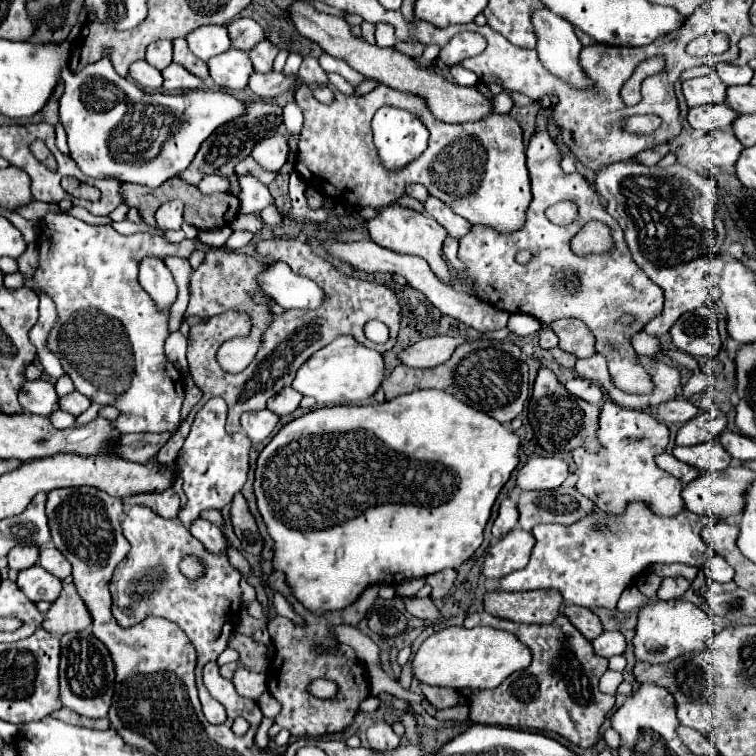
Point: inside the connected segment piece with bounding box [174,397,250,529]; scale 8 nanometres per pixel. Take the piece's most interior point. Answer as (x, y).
(213, 464)

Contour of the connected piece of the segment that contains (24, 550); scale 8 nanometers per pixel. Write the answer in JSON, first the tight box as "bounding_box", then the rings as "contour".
{"bounding_box":[8,547,38,571],"contour":[[[14,547],[8,551],[8,567],[14,571],[22,571],[32,567],[38,561],[38,547]]]}

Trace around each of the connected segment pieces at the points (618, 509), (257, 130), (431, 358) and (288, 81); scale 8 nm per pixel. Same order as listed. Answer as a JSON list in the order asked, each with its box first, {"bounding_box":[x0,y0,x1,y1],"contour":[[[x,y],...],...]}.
[{"bounding_box":[572,401,684,517],"contour":[[[612,401],[602,405],[598,441],[602,449],[598,453],[586,453],[584,449],[574,449],[572,457],[576,463],[576,489],[594,501],[598,509],[614,517],[622,515],[626,505],[642,501],[658,517],[674,517],[684,511],[682,501],[682,483],[676,477],[670,477],[666,471],[660,471],[654,463],[654,457],[660,455],[668,445],[668,427],[658,423],[644,411],[624,409]]]},{"bounding_box":[180,103,288,195],"contour":[[[248,103],[250,109],[246,113],[246,117],[242,117],[242,121],[232,121],[230,125],[222,125],[222,129],[216,129],[200,147],[200,151],[196,153],[194,161],[190,163],[190,167],[180,175],[184,181],[188,183],[198,183],[204,175],[222,175],[222,177],[230,177],[236,185],[234,189],[234,195],[240,193],[238,189],[238,181],[236,181],[236,175],[234,175],[234,167],[252,151],[254,143],[266,139],[266,137],[272,137],[274,133],[280,133],[280,135],[286,135],[288,137],[288,129],[282,121],[282,107],[278,105],[270,105],[270,103]]]},{"bounding_box":[398,337,464,367],"contour":[[[428,337],[422,339],[410,347],[406,347],[402,353],[398,353],[400,363],[408,365],[408,367],[436,367],[442,365],[450,359],[450,353],[454,353],[454,349],[462,343],[464,339],[460,337]]]},{"bounding_box":[248,73,298,99],"contour":[[[252,73],[250,79],[248,79],[248,89],[252,93],[256,93],[258,97],[262,99],[272,99],[288,89],[294,89],[298,85],[298,77],[296,75],[290,75],[290,77],[284,77],[282,73]]]}]

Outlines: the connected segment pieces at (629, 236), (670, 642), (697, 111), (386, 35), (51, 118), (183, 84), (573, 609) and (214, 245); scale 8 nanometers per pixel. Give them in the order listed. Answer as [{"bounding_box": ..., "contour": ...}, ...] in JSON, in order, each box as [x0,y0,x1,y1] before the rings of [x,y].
[{"bounding_box":[596,161,720,337],"contour":[[[622,161],[598,171],[596,191],[606,201],[608,213],[620,223],[632,259],[664,291],[662,311],[644,327],[648,335],[660,337],[682,313],[702,307],[710,295],[710,261],[720,251],[714,229],[716,181],[678,163],[662,169]]]},{"bounding_box":[634,599,712,663],"contour":[[[648,599],[638,611],[638,625],[634,635],[634,655],[638,661],[646,663],[668,663],[674,657],[680,657],[686,651],[704,649],[710,643],[712,621],[710,617],[694,603],[672,599]]]},{"bounding_box":[688,103,738,133],"contour":[[[726,103],[692,107],[688,111],[688,123],[694,129],[700,129],[704,133],[716,131],[716,129],[728,129],[736,117],[738,113],[734,113],[734,109],[730,109]]]},{"bounding_box":[376,23,396,47],"contour":[[[376,23],[376,45],[378,47],[394,47],[396,43],[395,29],[388,23]]]},{"bounding_box":[30,81,62,125],"contour":[[[58,81],[58,85],[56,85],[56,89],[52,91],[54,95],[50,95],[50,101],[40,109],[40,113],[38,115],[34,115],[30,121],[34,123],[34,121],[46,121],[46,123],[50,123],[50,125],[56,125],[58,123],[58,99],[60,99],[60,95],[62,95],[62,81]]]},{"bounding_box":[162,63,204,91],"contour":[[[170,63],[166,69],[162,69],[162,89],[164,91],[176,91],[176,89],[198,89],[204,85],[202,79],[194,77],[192,73],[188,73],[186,69],[182,69],[182,65],[178,63]]]},{"bounding_box":[564,605,602,639],"contour":[[[566,605],[564,607],[566,617],[572,621],[572,625],[586,637],[586,639],[596,639],[602,633],[602,625],[600,619],[586,607],[578,607],[578,605]]]},{"bounding_box":[198,227,232,249],"contour":[[[222,227],[222,229],[198,229],[198,241],[210,249],[218,249],[226,245],[226,239],[230,237],[232,229],[230,227]]]}]

